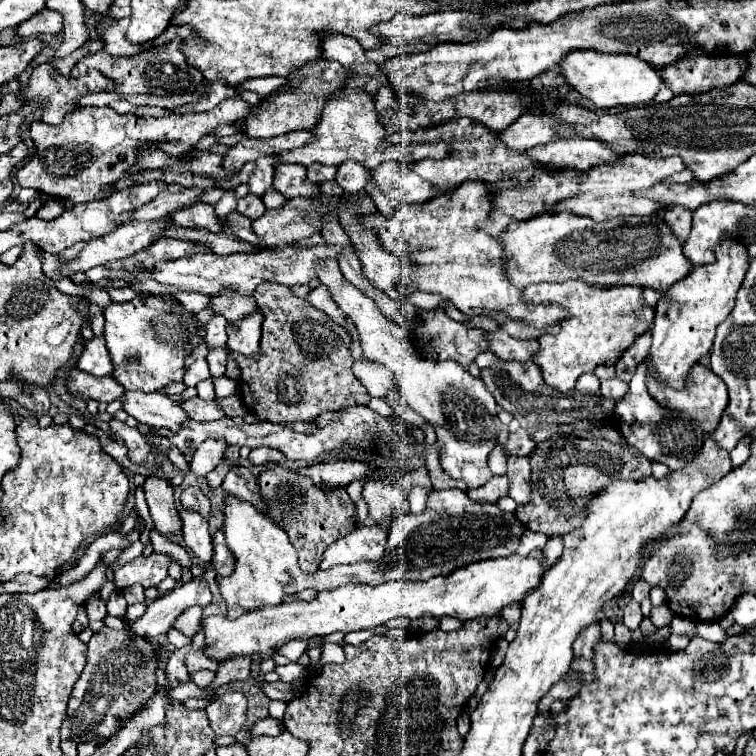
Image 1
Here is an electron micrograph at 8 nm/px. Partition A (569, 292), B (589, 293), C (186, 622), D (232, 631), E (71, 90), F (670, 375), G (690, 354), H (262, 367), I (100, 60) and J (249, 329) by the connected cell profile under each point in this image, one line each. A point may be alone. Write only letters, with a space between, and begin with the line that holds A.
A B
C
D
E
F G
H
I
J

